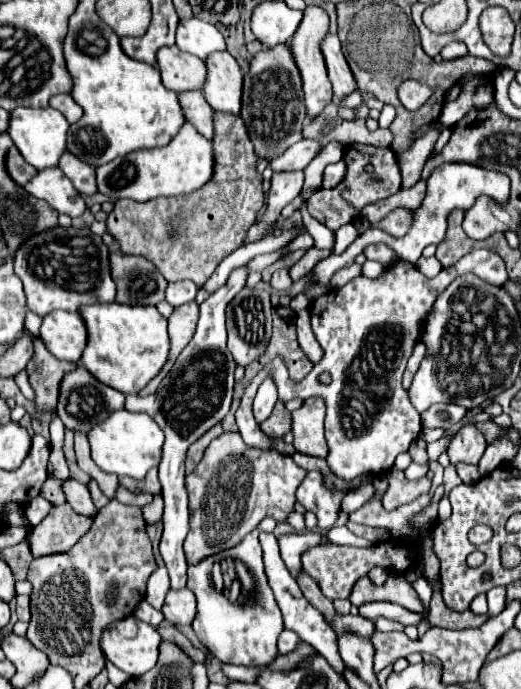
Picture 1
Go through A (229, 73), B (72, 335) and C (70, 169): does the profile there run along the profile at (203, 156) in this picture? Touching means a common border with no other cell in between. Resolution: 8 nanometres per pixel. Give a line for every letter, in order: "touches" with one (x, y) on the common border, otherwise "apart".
A: apart
B: apart
C: touches (95, 178)

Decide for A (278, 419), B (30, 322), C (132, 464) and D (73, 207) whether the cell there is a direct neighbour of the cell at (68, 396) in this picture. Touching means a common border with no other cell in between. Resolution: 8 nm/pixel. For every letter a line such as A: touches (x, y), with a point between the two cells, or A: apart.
A: apart
B: apart
C: touches (103, 418)
D: apart

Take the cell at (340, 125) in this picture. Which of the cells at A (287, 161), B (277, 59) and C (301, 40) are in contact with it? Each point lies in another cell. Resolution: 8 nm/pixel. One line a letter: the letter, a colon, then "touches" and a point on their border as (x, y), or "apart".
A: touches (314, 141)
B: touches (302, 128)
C: touches (319, 113)

